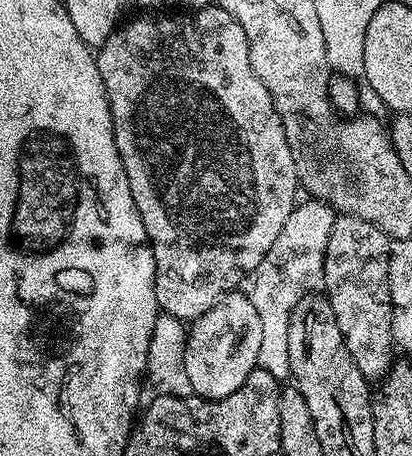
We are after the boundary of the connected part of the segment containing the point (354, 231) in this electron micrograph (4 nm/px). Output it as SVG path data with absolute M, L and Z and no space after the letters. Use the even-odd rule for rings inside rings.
M339 215L332 226L332 235L328 237L322 283L324 295L332 306L332 314L336 314L336 322L340 326L340 334L344 334L344 342L348 346L348 354L352 354L352 362L360 366L360 374L371 382L381 381L391 364L395 363L396 345L392 334L392 294L388 286L388 266L392 241L372 222L364 222L364 218Z

